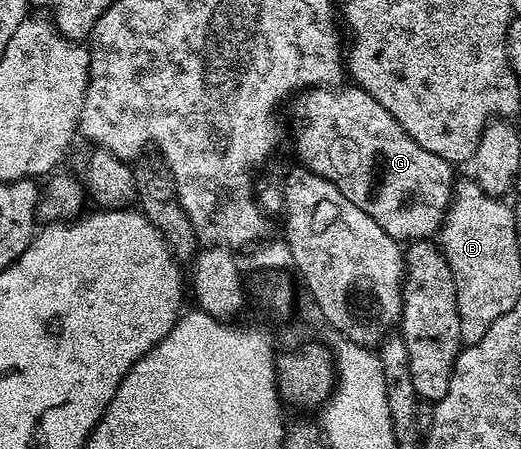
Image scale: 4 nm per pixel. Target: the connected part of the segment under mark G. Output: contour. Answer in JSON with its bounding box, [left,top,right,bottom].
[294,84,456,244]

